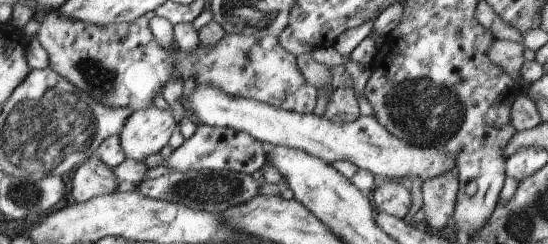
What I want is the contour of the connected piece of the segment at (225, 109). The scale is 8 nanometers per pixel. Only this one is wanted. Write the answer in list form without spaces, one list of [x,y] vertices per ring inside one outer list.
[[[196,85],[187,98],[181,96],[181,105],[183,105],[184,113],[185,111],[190,111],[191,113],[193,113],[193,115],[195,115],[195,119],[199,119],[201,123],[207,124],[208,126],[221,126],[231,128],[234,129],[236,132],[243,131],[247,133],[247,135],[253,137],[253,139],[260,141],[266,147],[285,146],[288,148],[300,149],[301,151],[304,151],[305,153],[308,153],[309,155],[312,155],[317,159],[321,159],[321,161],[324,161],[328,164],[331,164],[337,160],[350,161],[351,163],[353,163],[353,165],[356,165],[358,168],[370,171],[373,175],[381,175],[381,177],[387,177],[387,179],[390,180],[401,180],[406,177],[410,181],[416,178],[420,179],[421,181],[427,181],[427,179],[433,179],[433,177],[443,175],[443,173],[451,172],[452,170],[454,170],[455,167],[455,159],[453,159],[451,155],[447,155],[447,153],[443,153],[443,151],[437,151],[435,147],[415,147],[415,145],[409,145],[409,143],[405,143],[405,141],[397,139],[397,137],[391,135],[391,133],[389,133],[384,127],[381,127],[381,125],[379,125],[379,122],[374,118],[374,116],[360,115],[359,119],[355,119],[355,121],[352,121],[351,123],[331,123],[331,121],[327,121],[327,119],[325,119],[325,116],[316,117],[313,114],[301,115],[300,113],[295,113],[294,111],[283,111],[283,109],[281,108],[275,109],[275,107],[273,106],[267,105],[266,103],[259,103],[258,101],[252,99],[247,99],[244,97],[229,97],[227,93],[221,93],[221,89],[213,89],[211,85]]]

